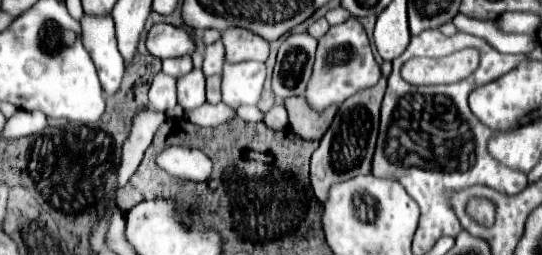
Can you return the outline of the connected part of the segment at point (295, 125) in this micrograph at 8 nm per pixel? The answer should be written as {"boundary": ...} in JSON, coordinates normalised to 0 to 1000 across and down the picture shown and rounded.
{"boundary":[[[561,380],[528,388],[524,412],[531,427],[535,506],[557,545],[590,545],[620,451],[620,412],[590,443],[590,435],[579,435]]]}

